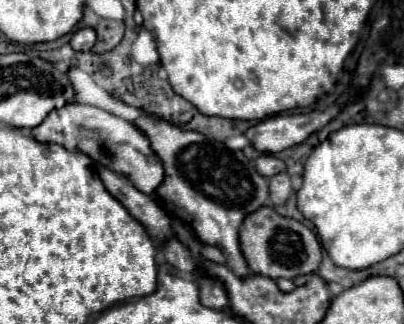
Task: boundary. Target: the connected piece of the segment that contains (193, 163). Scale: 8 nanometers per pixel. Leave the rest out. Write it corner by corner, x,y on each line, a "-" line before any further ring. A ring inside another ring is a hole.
143,113
135,119
135,125
145,133
151,141
151,149
159,155
165,179
157,187
155,197
161,207
175,219
191,225
195,235
205,243
219,247
227,259
227,265
233,269
235,275
245,277
251,271
239,249
239,225
245,215
257,211
265,205
269,195
269,185
263,175
257,173
255,163
249,161
241,151
229,151
219,143
219,163
217,163
217,149
213,141
197,131
185,131
153,113
-
175,199
175,209
173,209
-
233,201
233,207
231,207

